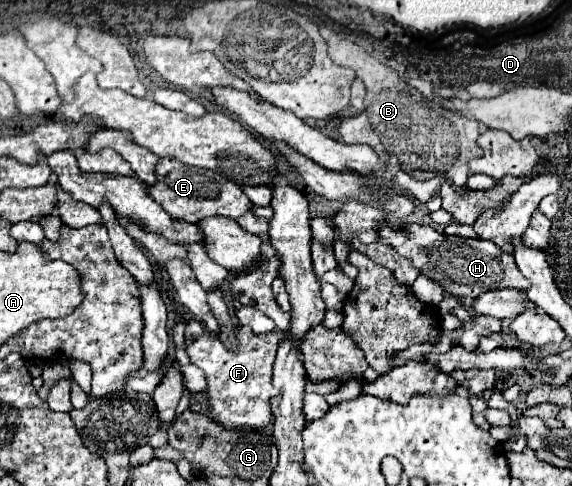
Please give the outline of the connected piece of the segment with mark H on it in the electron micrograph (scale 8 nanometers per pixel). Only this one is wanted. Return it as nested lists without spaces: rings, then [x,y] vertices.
[[[380,222],[376,226],[376,232],[382,244],[392,246],[400,256],[408,258],[412,266],[420,270],[420,274],[432,278],[442,286],[446,294],[456,296],[460,300],[476,300],[482,292],[496,288],[518,288],[518,290],[530,288],[530,280],[524,278],[522,272],[518,270],[514,256],[504,252],[500,246],[496,246],[490,240],[448,236],[448,234],[440,234],[432,226],[424,226],[416,222],[404,228],[394,228],[388,222]]]

